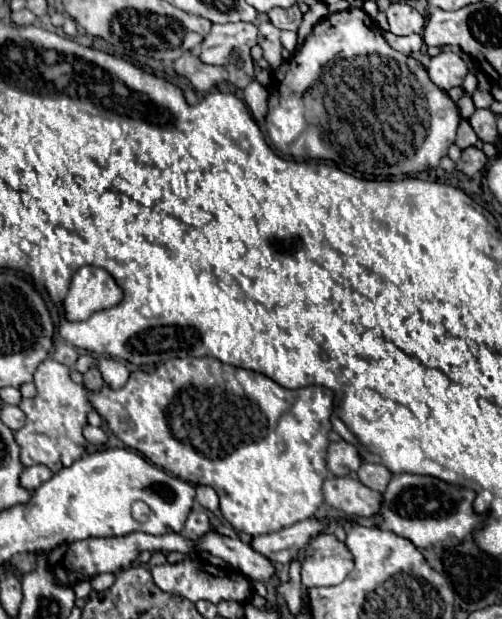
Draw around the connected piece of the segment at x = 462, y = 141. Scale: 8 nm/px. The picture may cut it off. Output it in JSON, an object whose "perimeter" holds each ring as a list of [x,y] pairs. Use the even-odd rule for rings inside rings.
{"perimeter":[[[462,120],[460,122],[460,128],[458,128],[458,136],[456,136],[456,146],[458,148],[468,148],[468,146],[476,146],[476,148],[482,148],[482,142],[478,140],[476,132],[470,128],[468,120]]]}

